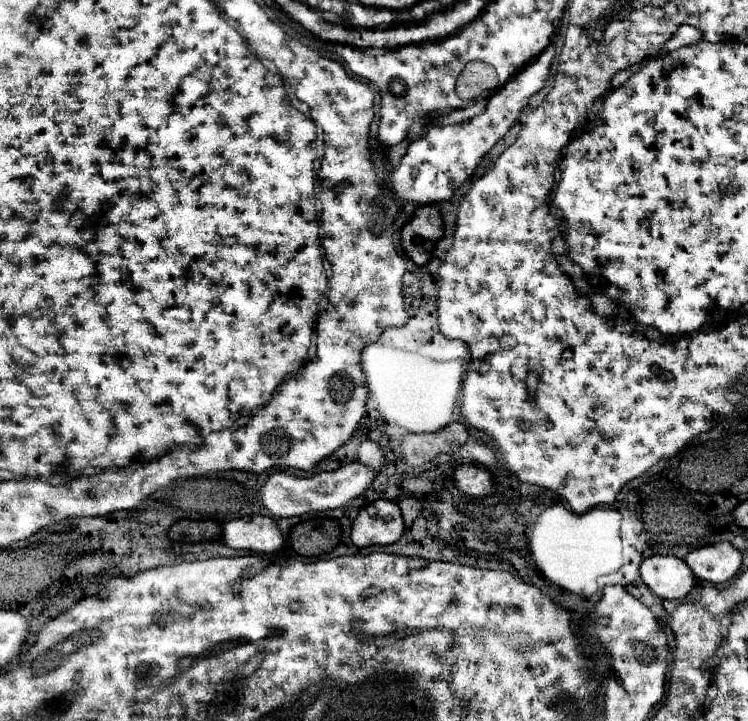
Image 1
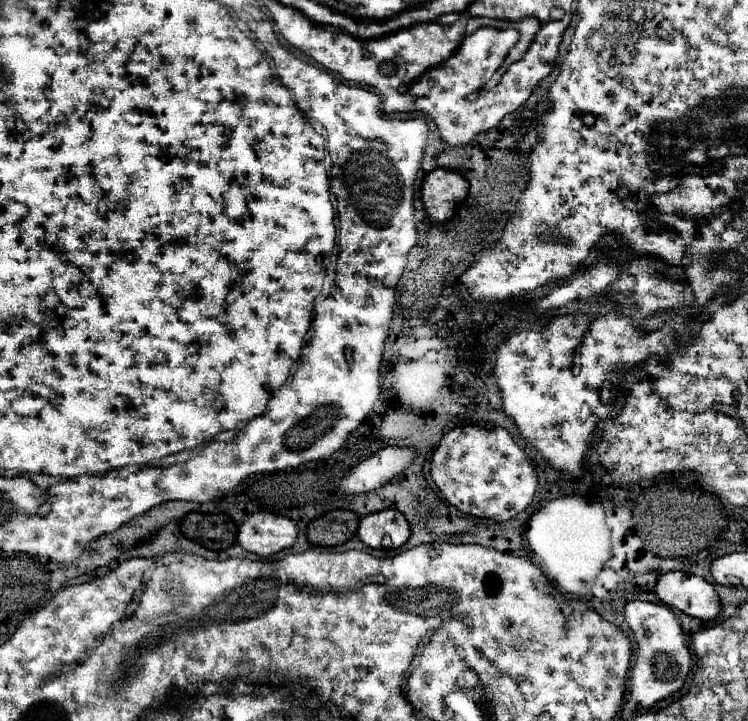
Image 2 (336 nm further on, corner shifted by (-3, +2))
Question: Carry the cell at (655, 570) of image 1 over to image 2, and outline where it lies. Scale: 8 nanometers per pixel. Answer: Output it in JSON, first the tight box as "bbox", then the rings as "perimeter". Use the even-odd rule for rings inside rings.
{"bbox":[655,573,721,621],"perimeter":[[[663,573],[655,583],[655,595],[661,603],[703,621],[721,613],[721,603],[713,585],[697,575]]]}

